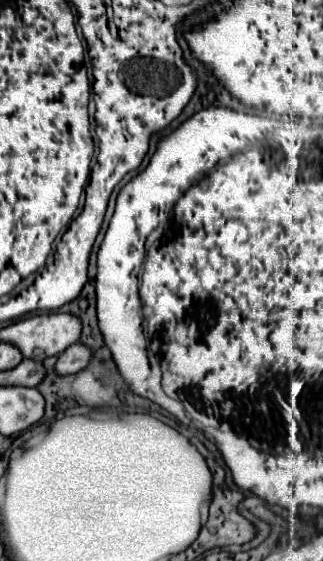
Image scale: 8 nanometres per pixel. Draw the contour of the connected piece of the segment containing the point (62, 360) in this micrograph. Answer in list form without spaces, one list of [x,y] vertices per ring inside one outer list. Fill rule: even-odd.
[[[74,343],[64,353],[58,355],[54,369],[58,375],[72,375],[72,373],[78,373],[80,369],[84,369],[88,365],[90,357],[92,357],[92,351],[86,345]]]

